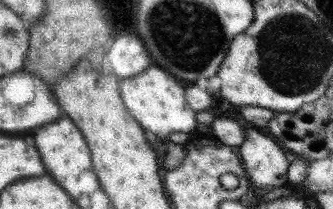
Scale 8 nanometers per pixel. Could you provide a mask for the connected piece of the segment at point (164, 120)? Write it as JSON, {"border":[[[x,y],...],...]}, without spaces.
{"border":[[[147,67],[141,75],[123,79],[119,84],[122,102],[142,129],[151,131],[159,139],[168,138],[170,133],[191,133],[196,126],[195,112],[183,97],[183,85],[157,67]]]}

